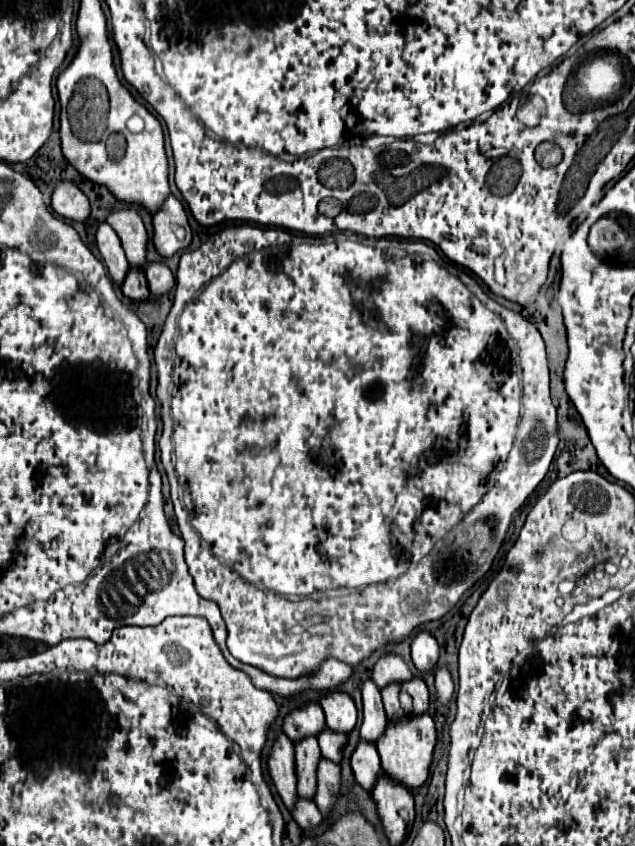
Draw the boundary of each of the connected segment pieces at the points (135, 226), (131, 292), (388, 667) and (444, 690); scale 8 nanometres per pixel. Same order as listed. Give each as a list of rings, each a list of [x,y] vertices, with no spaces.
[[[125,206],[121,210],[109,212],[105,220],[111,228],[115,228],[121,238],[123,250],[127,254],[129,264],[145,266],[145,246],[147,246],[147,230],[135,206]]]
[[[129,266],[129,272],[125,276],[125,284],[121,286],[123,294],[133,298],[133,300],[143,300],[149,296],[149,286],[145,280],[145,274],[141,268],[133,268]]]
[[[387,654],[381,656],[375,666],[373,666],[373,680],[379,688],[387,686],[387,682],[407,682],[411,680],[411,670],[407,666],[407,662],[403,660],[403,656],[399,654]]]
[[[441,666],[435,672],[435,686],[437,686],[437,698],[441,704],[449,704],[451,694],[453,694],[453,676],[451,676],[451,668],[449,666]]]

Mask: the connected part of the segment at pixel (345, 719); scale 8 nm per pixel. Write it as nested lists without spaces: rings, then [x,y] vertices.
[[[331,690],[321,696],[321,708],[327,718],[327,728],[337,732],[351,732],[357,722],[357,708],[349,694]]]

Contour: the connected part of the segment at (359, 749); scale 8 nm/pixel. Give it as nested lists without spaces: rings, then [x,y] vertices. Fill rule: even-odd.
[[[359,740],[353,756],[351,756],[351,768],[355,774],[355,780],[365,788],[371,790],[373,782],[377,780],[379,772],[381,772],[381,760],[375,748],[375,742],[367,742],[367,740]]]

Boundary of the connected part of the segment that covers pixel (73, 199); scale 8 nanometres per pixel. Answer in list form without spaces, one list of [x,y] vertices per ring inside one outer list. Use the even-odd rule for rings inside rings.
[[[55,182],[51,194],[51,208],[69,220],[83,222],[89,216],[89,200],[73,182]]]

